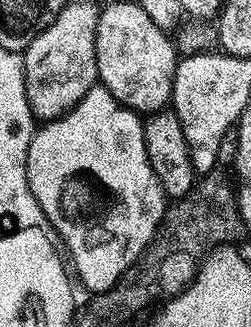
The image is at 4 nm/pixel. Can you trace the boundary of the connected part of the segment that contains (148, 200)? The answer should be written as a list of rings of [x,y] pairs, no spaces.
[[[102,85],[92,87],[90,93],[86,93],[86,97],[82,97],[82,101],[78,101],[78,105],[74,105],[74,109],[70,109],[60,119],[47,120],[35,132],[29,147],[28,181],[34,197],[37,198],[38,204],[42,207],[42,212],[51,223],[51,230],[53,232],[57,231],[60,234],[61,241],[68,246],[68,251],[72,254],[72,263],[76,266],[76,273],[74,269],[75,278],[77,279],[78,277],[84,282],[84,287],[88,290],[88,293],[110,290],[140,260],[144,250],[156,238],[156,233],[160,230],[160,222],[164,220],[166,196],[148,160],[146,141],[144,140],[144,125],[141,116],[137,112],[131,111],[129,107],[121,105]]]

